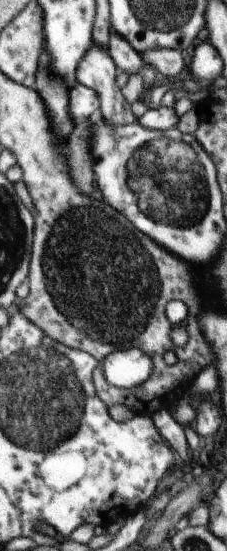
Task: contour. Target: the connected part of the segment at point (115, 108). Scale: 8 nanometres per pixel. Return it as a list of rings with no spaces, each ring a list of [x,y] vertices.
[[[93,43],[81,56],[75,72],[76,81],[97,92],[97,116],[101,116],[105,123],[112,126],[125,125],[136,120],[130,111],[130,104],[116,87],[116,71],[107,50]]]

